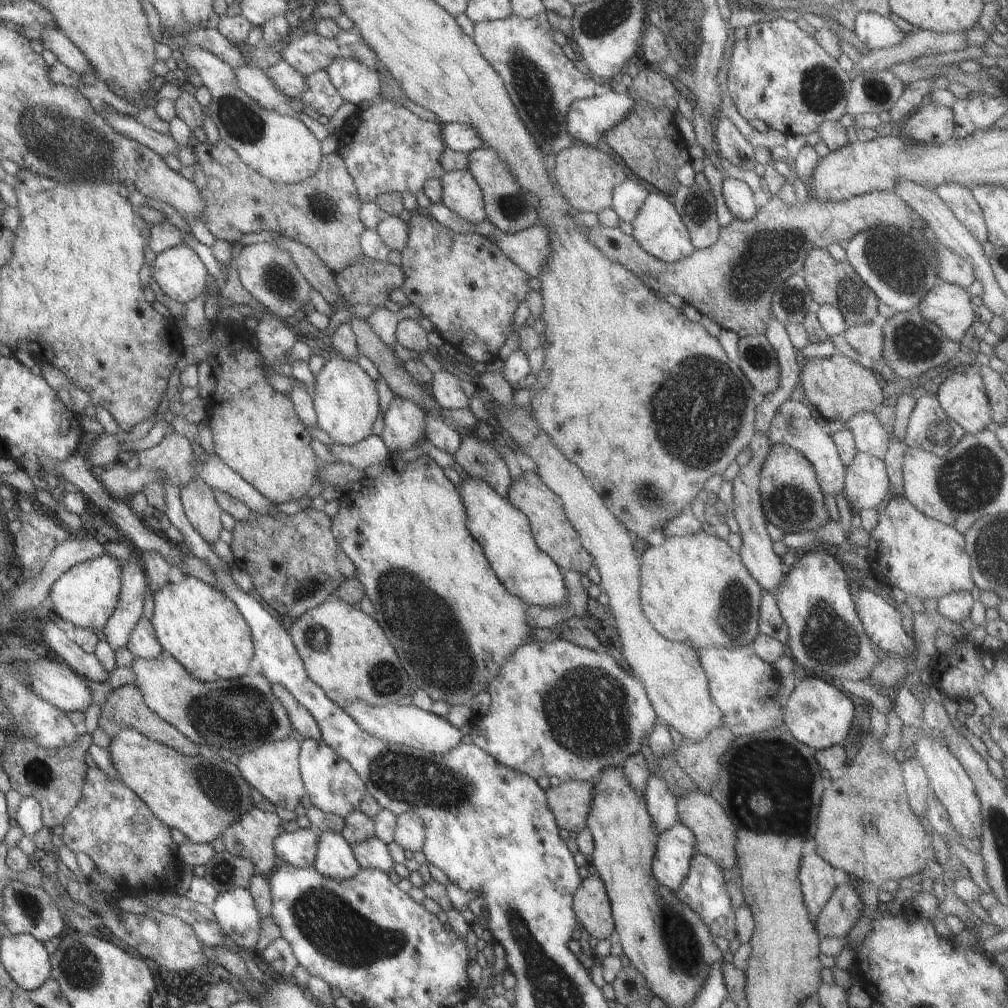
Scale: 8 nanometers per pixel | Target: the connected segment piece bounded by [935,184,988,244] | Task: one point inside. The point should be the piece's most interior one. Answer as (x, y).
(959, 198)

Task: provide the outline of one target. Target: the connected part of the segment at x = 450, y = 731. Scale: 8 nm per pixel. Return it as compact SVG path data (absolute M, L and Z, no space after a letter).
M350 700L342 710L368 734L382 742L394 742L414 747L424 752L432 754L446 754L454 746L462 744L464 734L454 725L450 724L447 718L436 716L430 711L420 709L415 705L400 705L399 703L384 704L384 706L374 706L362 700Z

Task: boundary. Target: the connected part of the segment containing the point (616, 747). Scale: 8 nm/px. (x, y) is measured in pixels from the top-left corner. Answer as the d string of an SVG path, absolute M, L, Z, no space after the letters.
M564 637L523 644L502 662L494 682L490 682L487 690L490 706L471 722L472 742L496 762L534 780L542 776L556 776L562 782L595 780L604 768L620 768L628 756L640 752L642 740L660 720L640 679L626 674L618 661L617 656L610 656L604 650L590 650Z

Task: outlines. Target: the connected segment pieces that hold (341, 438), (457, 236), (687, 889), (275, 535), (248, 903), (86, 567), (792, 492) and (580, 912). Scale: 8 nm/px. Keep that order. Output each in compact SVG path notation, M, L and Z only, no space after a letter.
M338 354L327 359L316 374L312 395L318 428L342 446L354 446L370 435L381 412L376 380L367 374L357 360L344 360Z
M412 213L412 217L406 222L406 228L408 240L400 251L400 268L404 274L400 290L411 304L418 307L421 314L430 320L442 340L476 362L494 362L498 358L500 347L513 332L510 326L514 324L518 304L523 302L532 290L529 285L532 276L528 276L510 258L506 258L488 238L472 232L454 232L427 214Z
M698 853L694 854L692 862L690 862L690 870L684 878L684 882L674 890L676 896L688 904L690 910L694 910L702 922L710 928L710 932L716 936L722 936L726 940L734 940L737 936L737 930L735 926L735 914L734 907L732 906L732 899L728 894L726 882L724 879L723 870L718 862L710 860L706 854Z
M311 506L293 515L258 514L252 512L248 520L237 520L232 530L233 540L230 549L234 556L234 569L244 570L251 576L258 596L274 608L278 614L288 616L292 621L300 618L307 610L320 606L333 597L334 590L346 580L355 576L354 563L342 552L341 544L331 531L331 518L324 511Z
M233 888L228 892L218 893L210 906L216 922L226 936L243 949L254 952L260 938L263 917L260 916L249 890Z
M103 552L100 556L79 562L58 577L50 588L50 602L54 613L79 626L90 630L100 630L106 626L110 616L116 610L122 588L122 564L114 556Z
M778 443L770 448L760 472L759 490L766 520L780 528L783 533L819 529L830 520L825 494L814 468L801 452L787 444Z
M591 872L576 890L573 910L579 924L596 940L606 940L614 932L614 920L606 886Z

